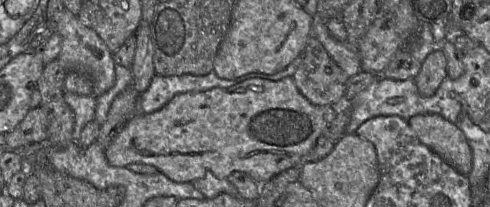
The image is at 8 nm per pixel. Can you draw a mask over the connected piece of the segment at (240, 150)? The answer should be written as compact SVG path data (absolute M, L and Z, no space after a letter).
M292 76L277 81L253 77L229 88L212 88L203 92L186 92L177 94L164 107L153 113L136 112L129 118L122 130L105 149L105 156L109 164L112 166L127 167L132 163L153 165L159 172L178 183L192 183L195 180L207 176L224 179L233 172L239 171L248 174L259 184L263 184L287 169L301 167L298 166L301 158L312 150L318 137L321 135L327 124L335 117L337 111L337 105L317 106L308 101L298 90Z

